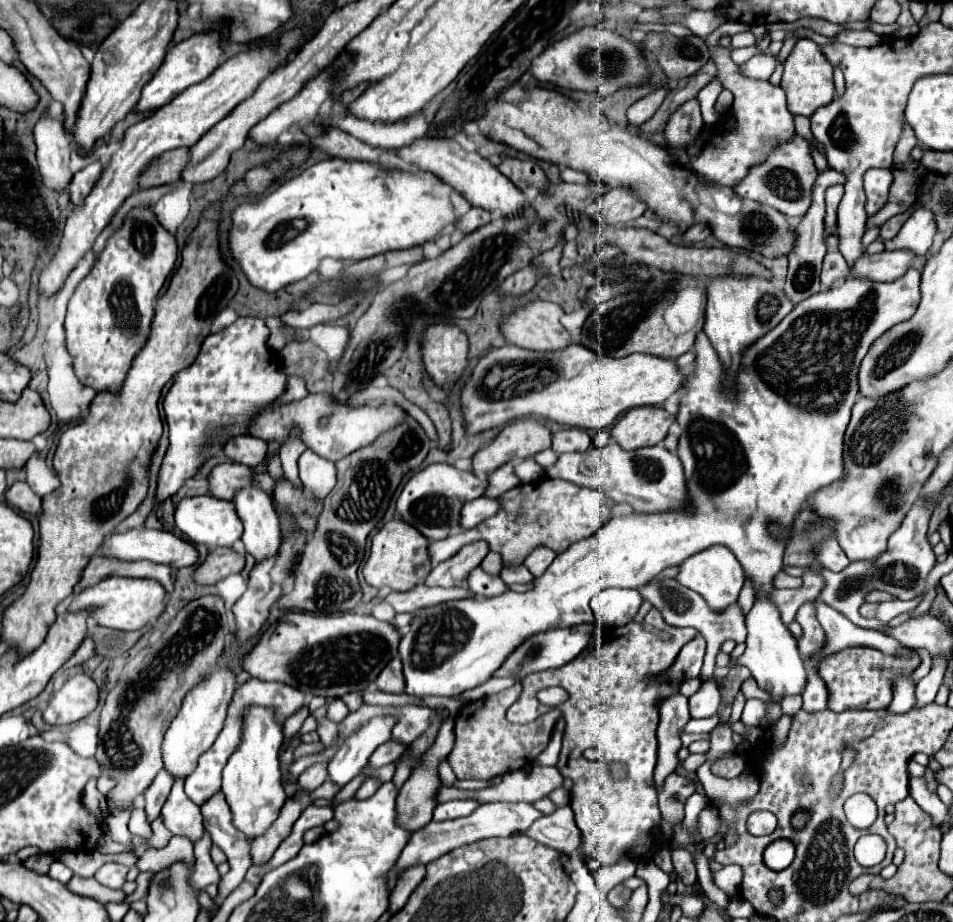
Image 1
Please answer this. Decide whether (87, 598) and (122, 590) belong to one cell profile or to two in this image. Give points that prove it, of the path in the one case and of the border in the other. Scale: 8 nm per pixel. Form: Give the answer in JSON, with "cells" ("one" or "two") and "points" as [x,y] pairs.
{"cells":"one","points":[[105,595]]}

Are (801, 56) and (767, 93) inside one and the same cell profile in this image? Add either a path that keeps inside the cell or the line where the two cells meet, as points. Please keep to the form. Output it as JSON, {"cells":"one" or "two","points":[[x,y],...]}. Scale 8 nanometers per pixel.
{"cells":"two","points":[[780,85],[781,88],[785,91],[789,112],[791,112],[791,114],[794,115]]}

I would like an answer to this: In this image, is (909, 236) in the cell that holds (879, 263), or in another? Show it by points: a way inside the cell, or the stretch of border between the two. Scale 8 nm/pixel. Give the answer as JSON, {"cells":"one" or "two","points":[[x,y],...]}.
{"cells":"two","points":[[886,249],[888,251],[909,249],[910,251],[913,251],[915,254],[918,254],[919,256],[924,256],[927,254]]}

